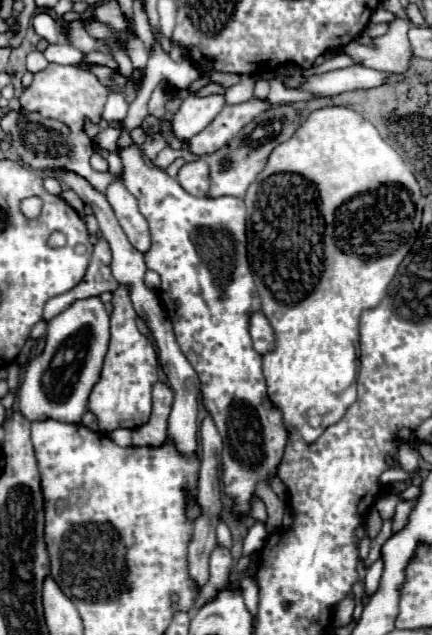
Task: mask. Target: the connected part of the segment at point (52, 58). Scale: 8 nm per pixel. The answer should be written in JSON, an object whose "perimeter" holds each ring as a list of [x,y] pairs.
{"perimeter":[[[66,41],[48,45],[48,49],[44,51],[44,57],[50,63],[62,63],[62,65],[78,65],[78,63],[82,63],[82,51],[78,51],[76,47],[72,47]]]}

